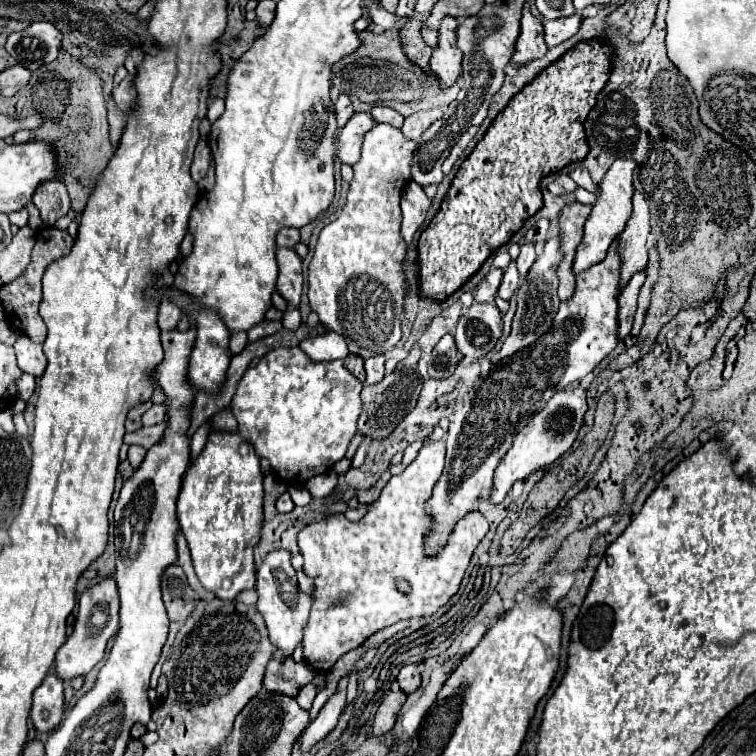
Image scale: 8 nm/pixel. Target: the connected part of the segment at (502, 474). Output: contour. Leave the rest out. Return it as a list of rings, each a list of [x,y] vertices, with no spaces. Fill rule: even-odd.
[[[570,388],[570,390],[556,392],[552,396],[552,400],[546,404],[546,408],[540,410],[532,418],[532,422],[514,438],[512,448],[506,452],[506,456],[498,464],[498,468],[494,472],[494,486],[490,492],[490,500],[494,504],[502,502],[516,480],[528,478],[532,472],[552,464],[566,450],[570,450],[570,446],[574,444],[576,434],[582,426],[584,414],[586,414],[586,390],[584,388]]]

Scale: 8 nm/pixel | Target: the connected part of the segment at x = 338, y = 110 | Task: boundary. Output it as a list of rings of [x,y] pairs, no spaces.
[[[342,94],[342,96],[338,98],[338,102],[334,104],[334,114],[336,114],[338,130],[342,130],[342,128],[344,128],[344,124],[346,124],[346,122],[350,120],[350,116],[354,114],[352,104],[350,104],[350,100],[348,100],[348,96],[346,96],[346,94]]]

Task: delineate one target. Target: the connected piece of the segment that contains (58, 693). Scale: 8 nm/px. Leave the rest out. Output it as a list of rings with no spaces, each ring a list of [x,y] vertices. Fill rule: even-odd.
[[[50,670],[42,682],[42,686],[34,692],[32,704],[32,724],[38,732],[54,730],[62,720],[64,710],[64,694],[62,694],[62,680],[54,670]]]

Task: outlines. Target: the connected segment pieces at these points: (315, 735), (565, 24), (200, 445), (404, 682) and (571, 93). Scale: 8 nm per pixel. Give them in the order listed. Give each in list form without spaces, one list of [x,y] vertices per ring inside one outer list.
[[[342,678],[338,682],[338,690],[322,706],[316,720],[312,720],[312,724],[302,732],[302,736],[300,736],[300,752],[302,754],[310,752],[320,740],[324,740],[334,730],[340,714],[346,708],[346,684],[348,684],[348,678]]]
[[[572,14],[568,18],[556,18],[556,20],[544,20],[544,38],[548,46],[556,46],[564,40],[568,40],[570,36],[574,36],[580,30],[582,24],[582,16],[580,14]]]
[[[208,422],[204,426],[198,428],[198,432],[192,436],[192,442],[190,442],[190,452],[192,452],[192,458],[190,458],[190,464],[200,456],[200,452],[204,450],[206,446],[206,438],[208,438]]]
[[[406,664],[400,668],[400,674],[398,674],[398,684],[400,684],[400,690],[404,690],[406,694],[414,692],[418,686],[420,686],[420,672],[418,672],[418,666],[416,664]]]
[[[582,42],[568,50],[546,70],[542,70],[530,84],[526,84],[508,106],[492,120],[484,138],[476,144],[472,154],[462,162],[456,178],[450,184],[440,210],[430,220],[428,228],[420,234],[418,252],[418,284],[420,296],[432,302],[444,302],[460,286],[464,286],[486,262],[486,258],[504,246],[516,234],[524,220],[542,208],[540,180],[552,172],[562,170],[566,164],[582,160],[588,152],[584,136],[584,120],[596,104],[598,92],[604,88],[610,72],[610,48],[600,42]]]

